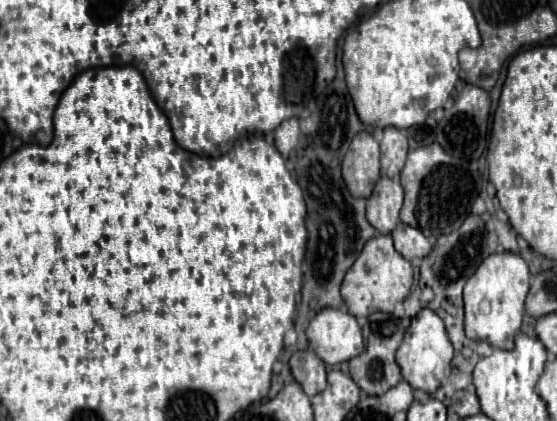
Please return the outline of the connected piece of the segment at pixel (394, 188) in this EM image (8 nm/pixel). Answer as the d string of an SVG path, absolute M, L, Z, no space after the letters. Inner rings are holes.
M382 177L376 183L376 187L374 187L374 191L372 191L370 199L368 199L368 205L366 205L366 219L368 219L368 223L378 233L390 233L398 225L398 221L400 221L398 219L400 209L402 209L402 185L400 185L400 181L398 179L390 179L390 177Z

